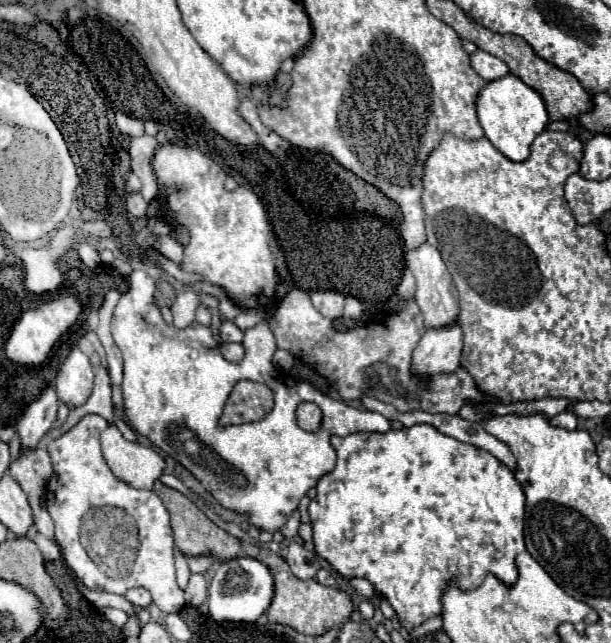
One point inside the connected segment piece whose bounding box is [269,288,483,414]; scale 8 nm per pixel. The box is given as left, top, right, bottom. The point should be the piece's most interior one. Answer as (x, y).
(374, 359)

